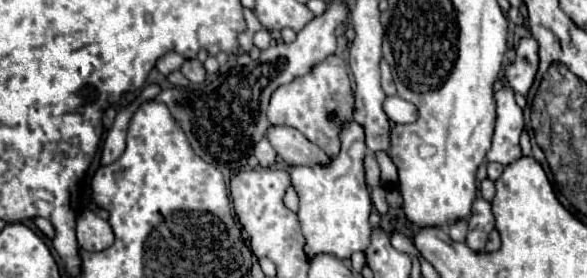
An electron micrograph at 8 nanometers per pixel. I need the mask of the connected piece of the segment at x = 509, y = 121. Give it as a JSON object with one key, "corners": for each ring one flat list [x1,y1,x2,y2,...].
{"corners":[[503,86,501,90,495,92,495,102,497,102,497,124,493,144,487,152,487,162,499,162,503,166,509,166,511,162,523,156,519,146,519,138,523,132,523,110,517,106,513,90,509,86]]}

